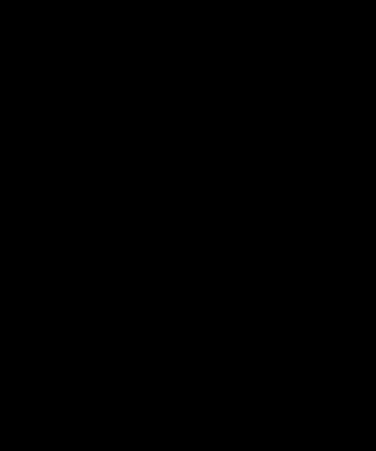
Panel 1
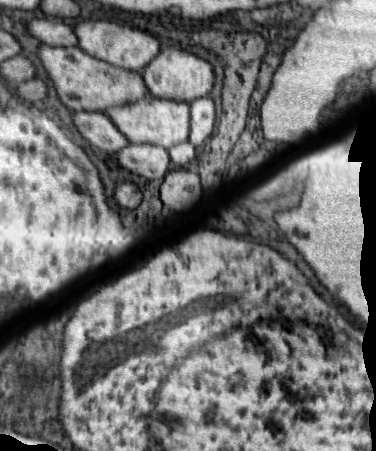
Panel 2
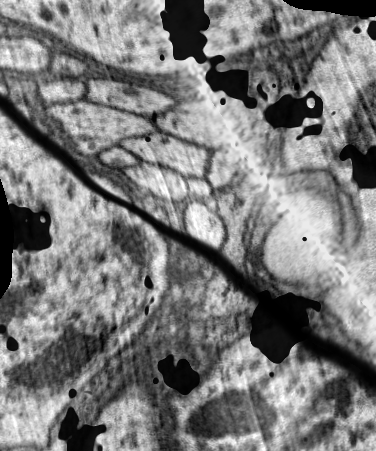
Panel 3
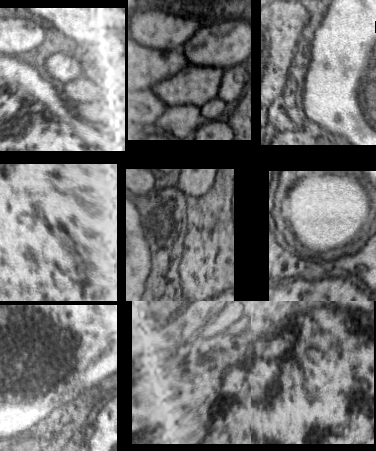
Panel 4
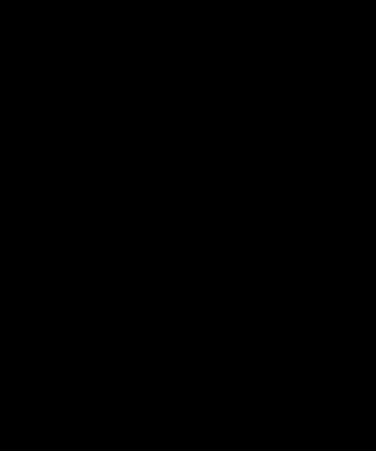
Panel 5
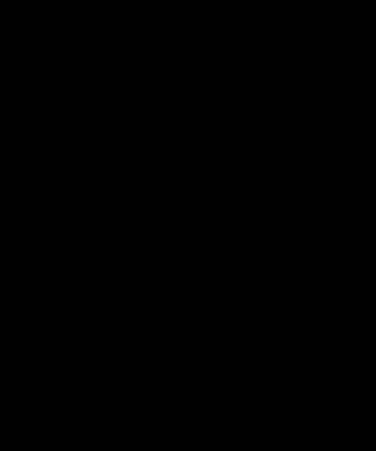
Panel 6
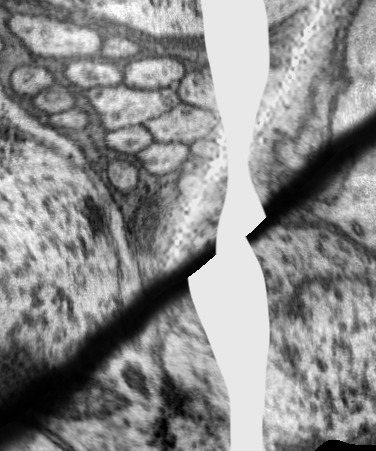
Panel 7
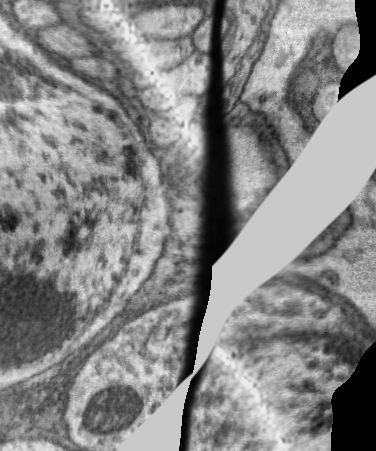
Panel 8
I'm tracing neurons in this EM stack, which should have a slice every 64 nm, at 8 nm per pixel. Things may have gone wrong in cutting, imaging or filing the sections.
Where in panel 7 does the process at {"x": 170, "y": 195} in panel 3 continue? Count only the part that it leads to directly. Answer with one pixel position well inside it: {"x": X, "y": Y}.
{"x": 162, "y": 158}

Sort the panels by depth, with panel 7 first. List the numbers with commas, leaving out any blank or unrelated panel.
7, 8, 4, 2, 3

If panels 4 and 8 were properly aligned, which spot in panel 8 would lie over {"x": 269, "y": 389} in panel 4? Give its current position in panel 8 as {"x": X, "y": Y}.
{"x": 223, "y": 427}

